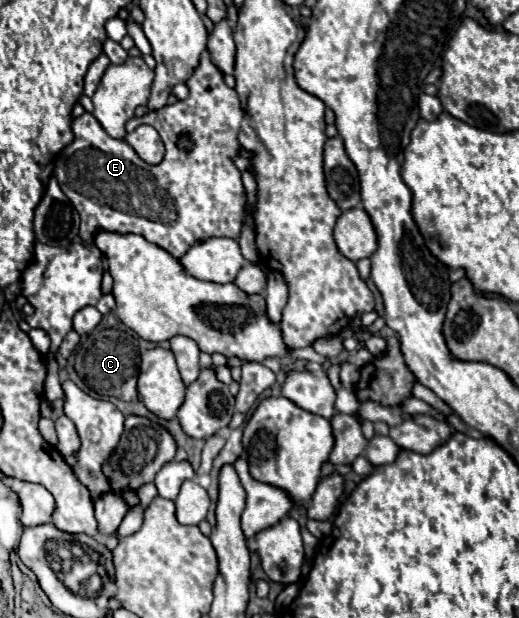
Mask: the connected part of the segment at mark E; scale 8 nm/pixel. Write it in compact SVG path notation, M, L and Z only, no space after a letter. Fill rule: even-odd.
M206 50L202 52L200 64L186 84L190 88L190 96L186 100L180 100L172 106L164 106L160 110L152 110L140 118L132 118L126 124L128 132L132 132L140 124L150 124L158 130L166 152L162 162L156 166L146 164L128 142L108 136L108 132L90 112L84 112L82 116L74 118L72 122L74 140L56 156L54 174L60 182L62 192L68 196L68 200L74 204L74 208L80 214L82 220L80 238L86 244L92 242L92 236L98 228L122 234L134 232L144 236L148 242L154 242L160 248L168 250L174 258L180 258L194 244L214 236L226 236L238 240L246 218L246 194L242 186L242 174L236 168L234 158L240 154L240 144L236 136L240 132L244 110L240 106L236 90L224 84L224 74L212 64L210 54ZM182 132L190 134L194 140L194 148L188 152L176 146L178 136Z

